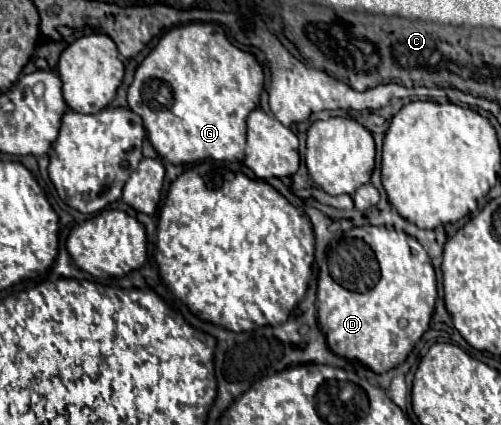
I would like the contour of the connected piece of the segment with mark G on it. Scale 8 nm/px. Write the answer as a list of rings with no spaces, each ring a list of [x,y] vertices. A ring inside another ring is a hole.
[[[188,23],[164,33],[152,53],[140,63],[128,87],[128,105],[142,117],[148,139],[158,155],[174,165],[208,157],[242,161],[246,155],[246,119],[258,107],[262,89],[262,65],[252,53],[234,47],[222,25]],[[156,79],[170,85],[172,99],[144,97],[144,85]]]

